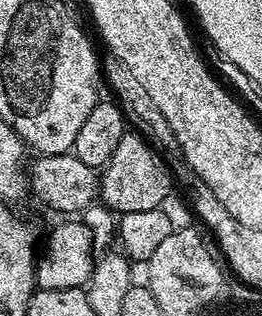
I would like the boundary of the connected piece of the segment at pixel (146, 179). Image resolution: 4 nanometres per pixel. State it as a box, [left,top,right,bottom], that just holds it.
[99,132,175,215]

